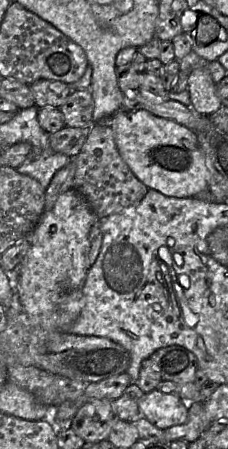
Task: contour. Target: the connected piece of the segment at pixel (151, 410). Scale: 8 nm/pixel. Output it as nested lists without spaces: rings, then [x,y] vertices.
[[[157,389],[144,393],[138,406],[141,416],[163,430],[182,425],[188,419],[188,402]]]

